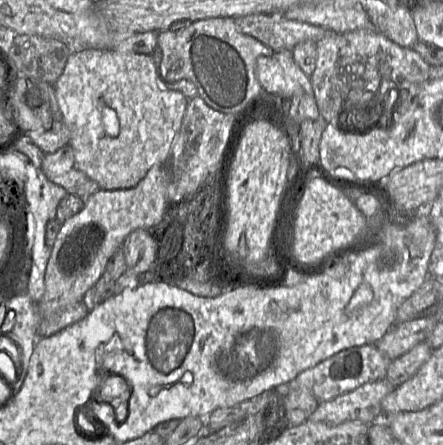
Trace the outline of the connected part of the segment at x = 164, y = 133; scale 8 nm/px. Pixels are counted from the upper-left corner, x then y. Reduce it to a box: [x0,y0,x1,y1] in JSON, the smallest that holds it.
[54,49,189,190]

